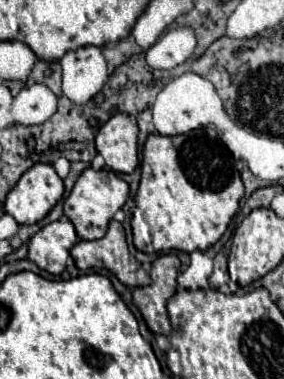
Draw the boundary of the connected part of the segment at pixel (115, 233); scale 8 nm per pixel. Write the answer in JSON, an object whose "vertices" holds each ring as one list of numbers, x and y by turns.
{"vertices":[[112,220,108,226,108,232,100,240,80,240,72,250,70,250,76,266,80,270,86,268,106,268,110,270,124,286,136,288,146,286,151,283,149,274,132,260,132,254,126,244,124,228,120,222]]}

